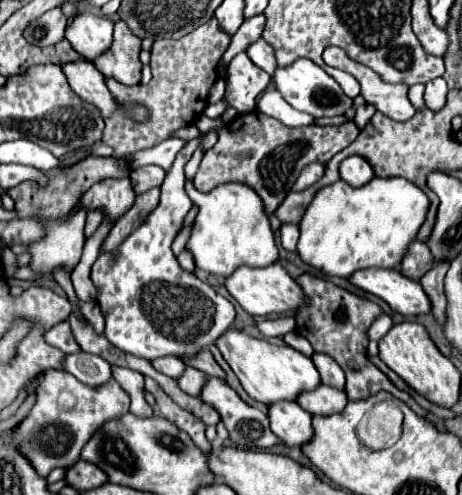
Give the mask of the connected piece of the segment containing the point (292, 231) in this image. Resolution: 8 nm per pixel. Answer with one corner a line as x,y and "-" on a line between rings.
281,225
281,247
285,251
291,251
295,253
295,247
297,247
297,239
299,239
299,233
297,233
297,225

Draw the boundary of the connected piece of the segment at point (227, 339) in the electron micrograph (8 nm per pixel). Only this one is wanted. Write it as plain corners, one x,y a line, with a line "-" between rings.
235,327
227,329
215,341
215,345
221,351
223,359
229,363
229,367
233,369
233,373
237,375
247,395
265,405
271,405
273,401
295,401
303,391
315,389
321,383
311,357
303,355
301,351
289,345
273,345
267,343
265,339
249,337
247,333

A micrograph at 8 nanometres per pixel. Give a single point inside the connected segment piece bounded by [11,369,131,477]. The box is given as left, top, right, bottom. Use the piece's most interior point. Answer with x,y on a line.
66,413

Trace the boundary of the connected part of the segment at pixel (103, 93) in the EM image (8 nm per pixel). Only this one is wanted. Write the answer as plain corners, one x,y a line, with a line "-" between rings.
77,59
63,65
63,73
71,85
71,89
87,103
101,109
103,117
109,117
117,109
103,75
95,69
95,65
87,59

